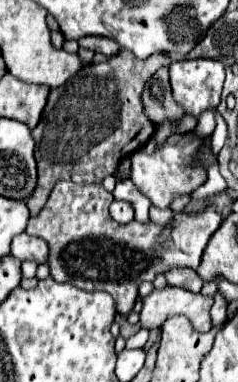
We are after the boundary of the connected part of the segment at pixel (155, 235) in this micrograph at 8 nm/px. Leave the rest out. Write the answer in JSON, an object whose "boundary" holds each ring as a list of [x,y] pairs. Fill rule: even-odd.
{"boundary":[[[62,181],[62,183],[58,183],[58,185],[54,187],[54,191],[52,191],[48,203],[44,205],[44,209],[42,209],[36,217],[30,217],[28,227],[26,227],[26,233],[28,233],[28,235],[34,235],[34,237],[40,237],[40,239],[44,239],[44,241],[48,243],[50,255],[48,255],[46,265],[50,267],[50,277],[52,277],[54,281],[58,281],[58,283],[72,283],[74,287],[84,289],[84,291],[106,291],[106,293],[110,293],[110,295],[114,297],[118,315],[128,317],[130,311],[134,309],[136,299],[138,299],[138,287],[140,287],[142,281],[154,281],[156,275],[166,273],[166,271],[176,269],[176,267],[188,267],[188,269],[194,269],[194,271],[198,269],[200,259],[202,259],[202,253],[204,253],[204,249],[206,249],[210,237],[212,237],[212,235],[216,233],[216,229],[220,227],[222,217],[216,213],[216,209],[214,209],[212,205],[206,207],[204,211],[198,211],[198,213],[184,213],[184,211],[182,211],[182,213],[180,213],[180,233],[176,233],[176,231],[174,231],[174,223],[170,223],[170,225],[166,225],[166,227],[154,227],[154,223],[138,223],[138,221],[132,221],[132,223],[128,223],[128,225],[120,225],[120,223],[116,223],[114,219],[108,217],[108,205],[110,205],[110,203],[112,203],[112,193],[108,193],[102,185],[76,185],[76,183],[70,183],[70,181]]]}

